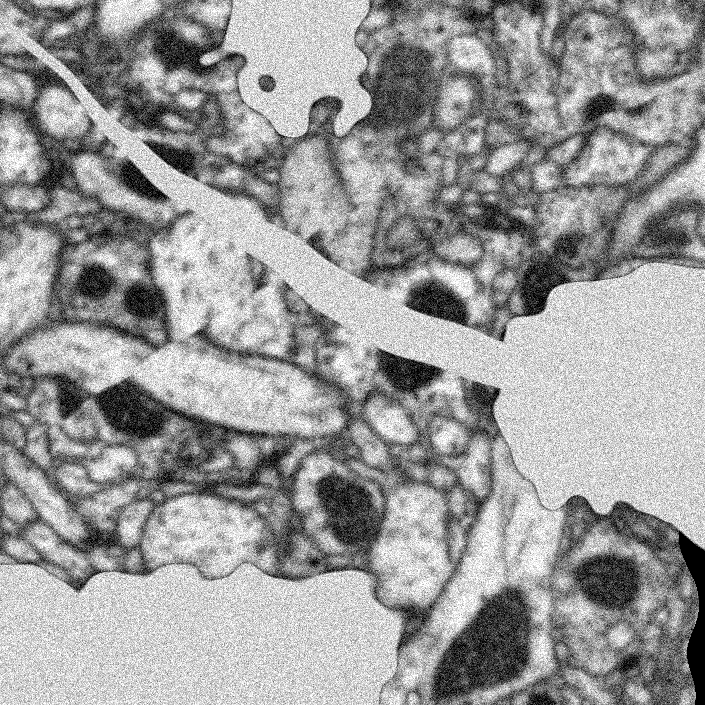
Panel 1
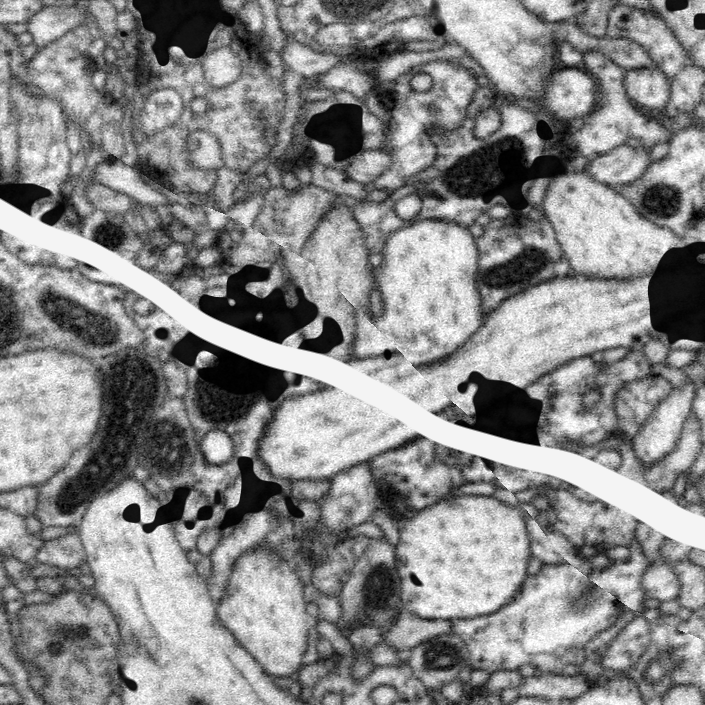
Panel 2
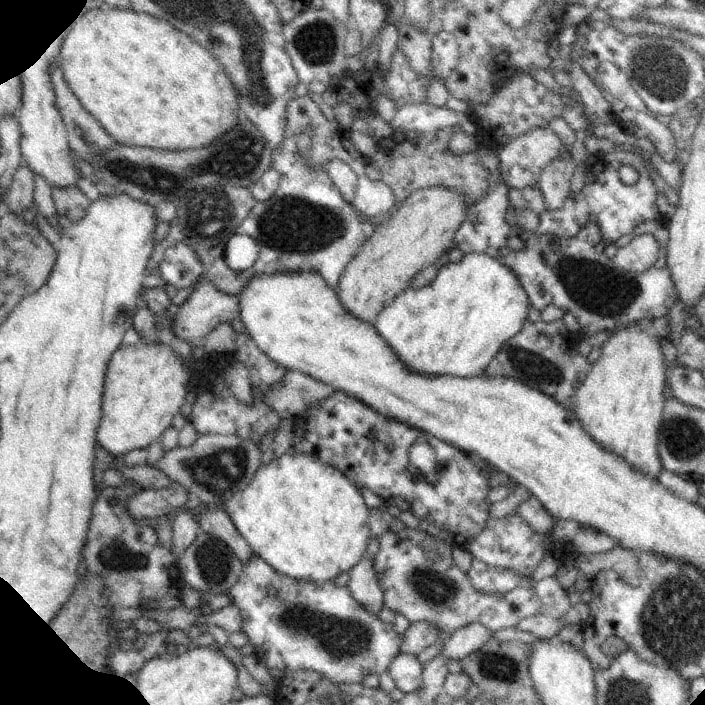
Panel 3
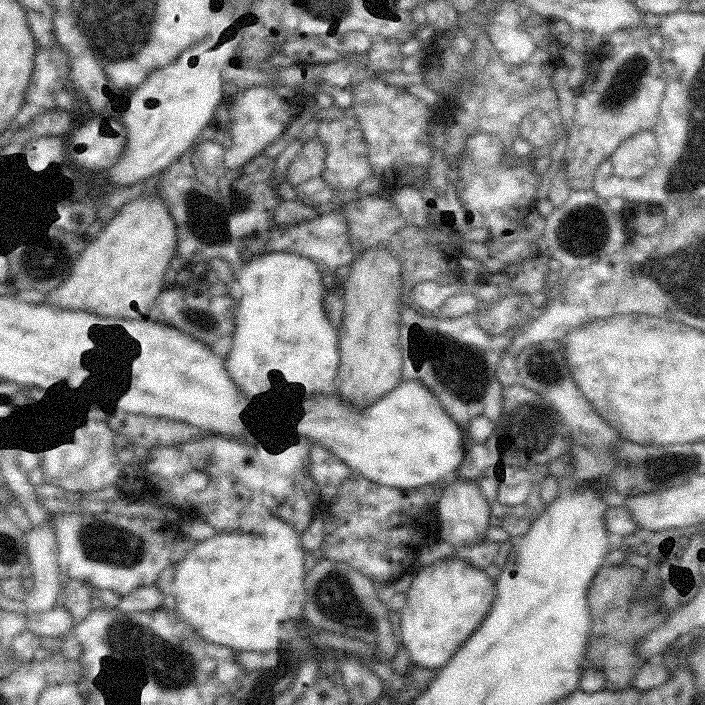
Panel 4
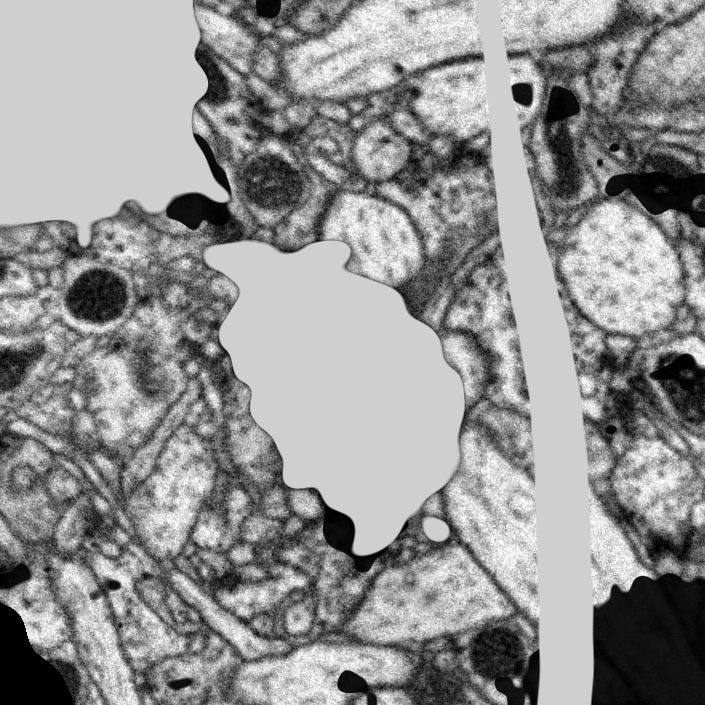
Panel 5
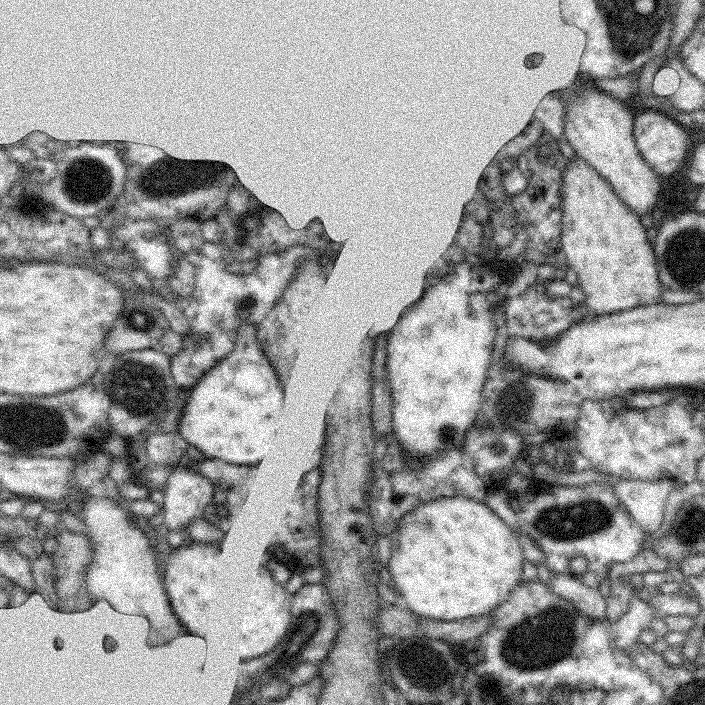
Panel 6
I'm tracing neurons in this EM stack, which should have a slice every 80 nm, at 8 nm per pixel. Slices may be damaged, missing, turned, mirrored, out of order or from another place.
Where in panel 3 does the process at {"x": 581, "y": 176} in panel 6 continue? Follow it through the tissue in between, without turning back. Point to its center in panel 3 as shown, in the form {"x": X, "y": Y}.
{"x": 619, "y": 403}

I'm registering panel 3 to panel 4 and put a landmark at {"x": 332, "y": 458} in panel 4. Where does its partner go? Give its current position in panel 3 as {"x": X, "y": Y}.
{"x": 321, "y": 378}

